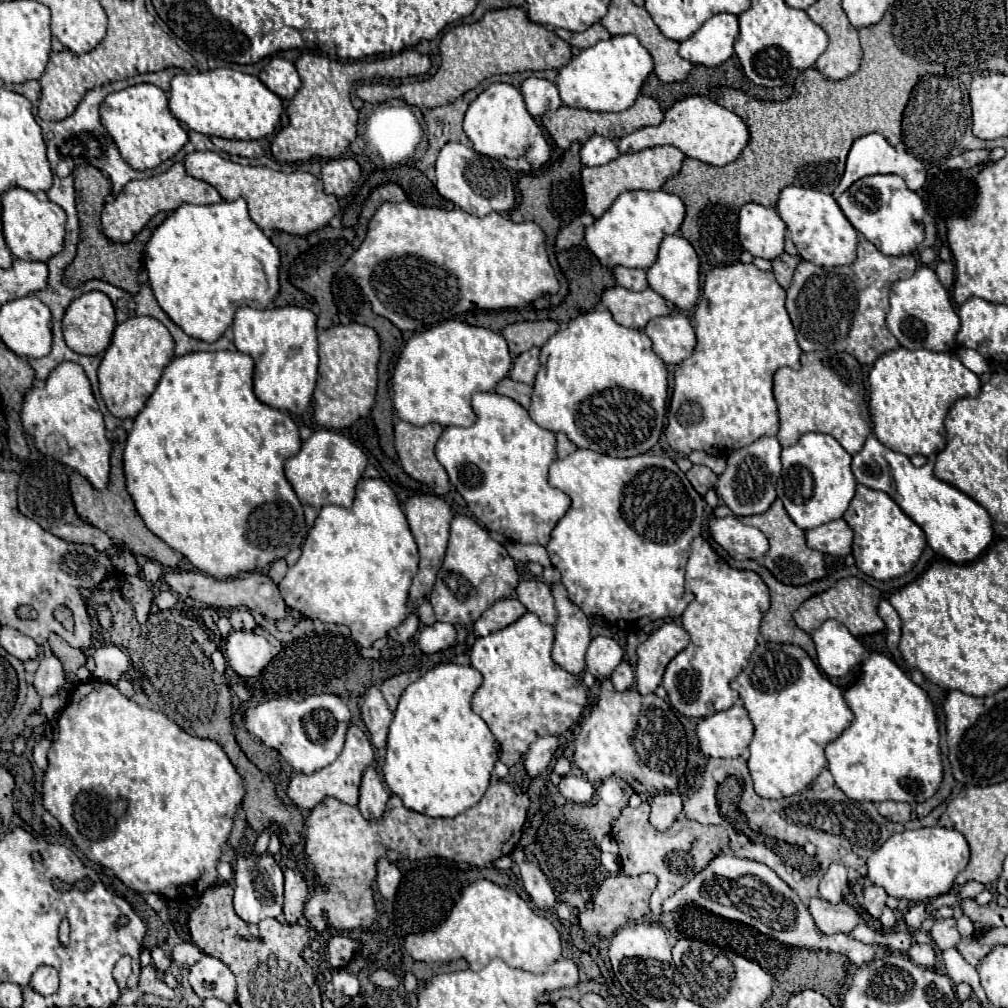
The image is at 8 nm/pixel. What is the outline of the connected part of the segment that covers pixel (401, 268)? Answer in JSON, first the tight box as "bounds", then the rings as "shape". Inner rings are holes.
{"bounds":[343,201,559,331],"shape":[[[409,201],[383,203],[375,211],[365,241],[347,259],[343,269],[367,295],[373,313],[389,319],[401,331],[419,331],[471,309],[523,307],[559,289],[545,251],[545,235],[537,223],[513,223],[495,211],[487,217],[475,217],[457,207],[421,207]]]}

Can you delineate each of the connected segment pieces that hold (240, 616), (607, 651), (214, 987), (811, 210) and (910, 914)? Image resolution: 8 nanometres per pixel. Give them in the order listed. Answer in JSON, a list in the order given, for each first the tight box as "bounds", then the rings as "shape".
[{"bounds":[229,609,255,631],"shape":[[[233,609],[229,615],[229,621],[235,631],[253,631],[255,629],[255,619],[247,609]]]},{"bounds":[585,637,623,679],"shape":[[[595,637],[585,655],[587,671],[595,679],[605,679],[621,663],[623,649],[611,637]]]},{"bounds":[189,955,237,1003],"shape":[[[203,955],[203,959],[191,967],[189,985],[201,999],[219,997],[227,1003],[235,1003],[237,999],[233,973],[223,961],[211,955]]]},{"bounds":[775,185,857,267],"shape":[[[789,185],[781,191],[779,201],[775,205],[779,217],[787,225],[787,233],[791,235],[801,259],[811,261],[821,267],[839,267],[851,265],[855,261],[855,247],[857,247],[857,231],[847,221],[839,205],[831,195],[825,195],[817,189],[795,187]]]},{"bounds":[905,903,925,929],"shape":[[[925,903],[913,905],[913,907],[907,911],[907,915],[905,915],[905,921],[907,921],[907,925],[909,925],[911,929],[919,929],[921,923],[923,923],[923,919],[925,919]]]}]

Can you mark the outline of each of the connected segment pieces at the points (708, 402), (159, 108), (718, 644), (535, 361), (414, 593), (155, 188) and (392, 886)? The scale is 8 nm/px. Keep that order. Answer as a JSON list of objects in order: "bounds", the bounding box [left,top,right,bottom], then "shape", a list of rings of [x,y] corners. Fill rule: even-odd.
[{"bounds":[665,263,801,457],"shape":[[[743,263],[713,267],[705,275],[703,295],[695,307],[693,321],[697,345],[675,369],[675,385],[667,413],[669,421],[665,437],[671,449],[685,455],[705,451],[713,457],[725,457],[733,449],[747,447],[763,435],[775,435],[779,429],[779,417],[773,399],[773,373],[785,365],[799,369],[801,349],[785,311],[785,291],[779,287],[773,273]]]},{"bounds":[99,83,187,171],"shape":[[[141,83],[121,91],[113,91],[105,97],[99,113],[103,127],[113,137],[123,161],[127,161],[137,171],[161,165],[187,143],[185,127],[171,115],[165,93],[155,85]]]},{"bounds":[663,537,769,717],"shape":[[[703,537],[691,543],[685,589],[695,595],[681,617],[681,627],[689,633],[691,641],[667,665],[663,687],[671,705],[685,717],[709,717],[729,709],[739,699],[729,681],[745,669],[757,645],[759,623],[769,609],[769,589],[755,571],[729,567]]]},{"bounds":[509,347,539,385],"shape":[[[533,347],[533,349],[521,353],[521,355],[513,361],[509,379],[521,381],[521,383],[527,383],[527,385],[533,385],[535,375],[537,375],[537,369],[539,369],[539,349]]]},{"bounds":[403,495,453,601],"shape":[[[413,495],[405,501],[403,511],[405,511],[407,523],[411,527],[411,533],[415,537],[415,543],[419,547],[419,571],[413,577],[413,583],[409,589],[409,601],[417,601],[423,595],[431,593],[431,589],[433,589],[435,575],[437,575],[443,555],[445,555],[445,547],[447,547],[447,539],[449,539],[449,523],[451,523],[453,513],[451,513],[451,507],[435,495]]]},{"bounds":[101,163,221,243],"shape":[[[175,163],[171,169],[165,173],[153,175],[149,179],[139,179],[139,181],[129,181],[123,191],[109,203],[105,203],[103,213],[101,213],[101,225],[103,233],[115,241],[115,243],[129,243],[143,227],[145,223],[159,211],[175,211],[181,203],[195,203],[195,205],[205,205],[205,203],[221,203],[221,195],[205,181],[195,179],[185,173],[185,167],[181,163]]]},{"bounds":[377,857,401,899],"shape":[[[381,857],[377,861],[377,889],[385,899],[395,897],[399,879],[401,879],[401,871],[397,869],[397,865],[387,857]]]}]

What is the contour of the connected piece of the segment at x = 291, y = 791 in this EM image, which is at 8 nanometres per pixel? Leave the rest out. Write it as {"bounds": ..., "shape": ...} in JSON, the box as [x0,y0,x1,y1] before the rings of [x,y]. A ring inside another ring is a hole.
{"bounds":[287,725,373,809],"shape":[[[349,725],[347,729],[347,737],[345,737],[345,747],[341,751],[341,755],[327,767],[305,775],[305,773],[297,773],[287,789],[289,799],[301,807],[301,809],[313,809],[319,801],[323,801],[325,797],[335,797],[347,805],[357,805],[357,797],[359,797],[359,783],[361,783],[361,775],[365,771],[365,767],[369,767],[373,761],[373,747],[367,739],[367,735],[357,727],[357,725]]]}

